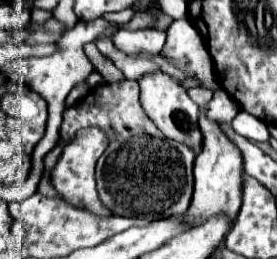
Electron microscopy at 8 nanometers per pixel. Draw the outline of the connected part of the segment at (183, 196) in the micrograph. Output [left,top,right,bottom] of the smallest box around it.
[45,79,195,221]

